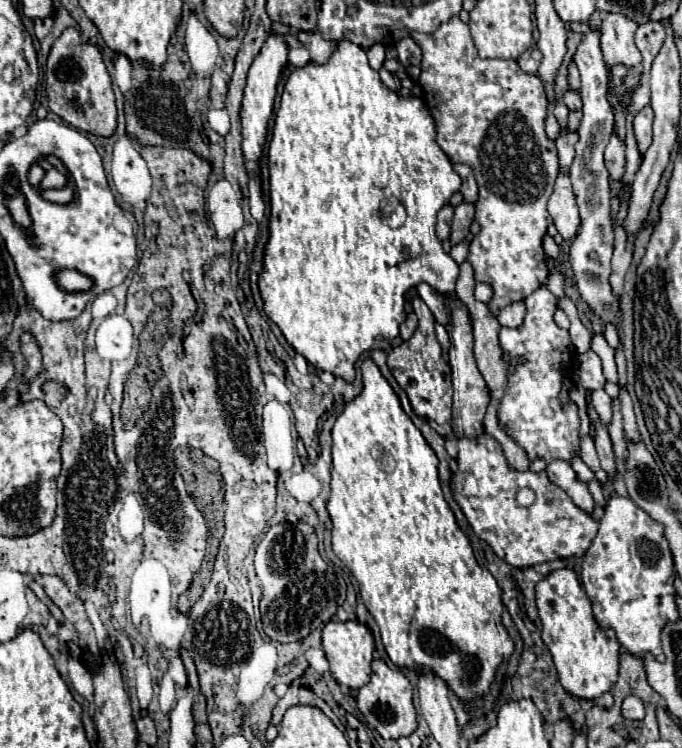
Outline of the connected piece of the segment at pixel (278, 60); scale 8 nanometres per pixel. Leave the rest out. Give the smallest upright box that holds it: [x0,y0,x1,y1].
[241,36,287,170]

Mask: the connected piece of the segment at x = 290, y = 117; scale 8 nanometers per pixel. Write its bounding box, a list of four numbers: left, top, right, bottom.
[259,40,489,438]

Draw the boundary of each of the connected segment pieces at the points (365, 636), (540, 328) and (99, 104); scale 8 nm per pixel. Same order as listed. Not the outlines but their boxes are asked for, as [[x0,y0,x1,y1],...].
[[323,620,373,688],[499,286,579,462],[47,26,117,136]]

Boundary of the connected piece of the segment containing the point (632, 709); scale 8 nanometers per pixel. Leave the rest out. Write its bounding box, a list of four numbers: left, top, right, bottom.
[621,696,645,720]

